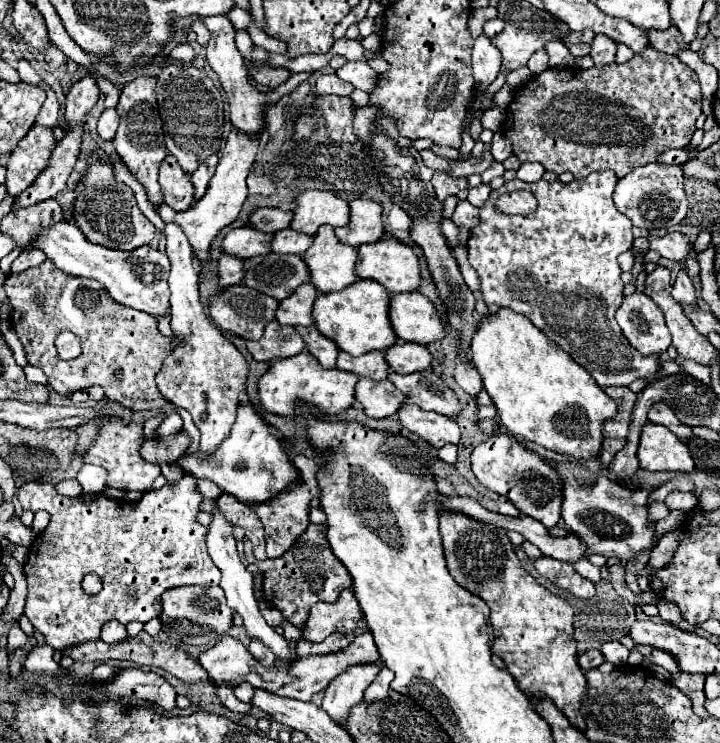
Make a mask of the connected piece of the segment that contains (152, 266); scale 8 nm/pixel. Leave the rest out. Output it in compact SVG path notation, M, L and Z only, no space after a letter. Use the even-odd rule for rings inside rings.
M73 219L63 221L61 225L51 225L43 229L37 239L31 241L33 249L39 249L51 259L61 271L69 275L81 275L91 277L103 283L107 293L121 305L133 307L137 311L145 311L153 315L155 319L161 319L169 313L169 287L167 287L167 275L169 275L169 259L159 249L153 249L149 245L143 245L135 251L117 251L107 249L101 245L95 245L87 241L79 227L75 227ZM121 285L121 289L119 289Z

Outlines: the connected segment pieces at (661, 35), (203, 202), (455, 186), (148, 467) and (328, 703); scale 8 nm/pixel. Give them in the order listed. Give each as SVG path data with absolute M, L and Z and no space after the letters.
M671 25L667 31L649 31L649 43L653 49L659 49L667 55L677 55L681 49L687 49L689 45L679 35L679 29Z
M231 131L229 139L227 139L227 145L223 149L223 155L219 159L219 165L217 165L217 171L215 175L211 177L209 181L209 187L207 187L207 193L193 205L189 207L187 211L171 211L169 207L159 207L159 217L163 219L163 223L175 223L183 229L183 233L187 235L189 243L191 243L191 249L193 249L193 255L195 259L199 259L201 263L207 263L211 259L209 251L211 251L211 243L213 239L219 235L219 231L227 225L231 225L239 211L241 211L241 205L243 201L247 199L247 173L255 161L255 153L257 153L257 147L259 147L259 137L251 137L251 135L243 135L239 131Z
M439 171L433 173L431 185L433 185L435 197L437 197L439 201L445 201L445 199L451 197L451 195L457 195L461 189L469 189L465 177L451 177L451 175L439 173Z
M105 417L101 421L101 431L97 439L89 445L89 449L83 455L83 463L99 465L109 471L107 475L107 487L115 487L121 491L149 491L155 477L161 475L161 469L157 463L149 463L139 455L139 449L143 445L143 425L141 423L125 423L121 417Z
M383 661L379 663L365 663L365 665L351 665L343 673L339 673L325 689L323 709L335 719L335 723L345 725L349 709L363 699L365 689L377 677Z

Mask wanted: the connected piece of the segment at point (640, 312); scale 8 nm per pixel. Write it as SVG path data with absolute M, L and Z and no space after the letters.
M633 293L623 299L615 319L627 341L641 355L665 355L671 345L671 335L661 309L643 293Z

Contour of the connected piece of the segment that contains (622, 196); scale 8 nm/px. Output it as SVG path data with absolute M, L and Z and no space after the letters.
M649 163L637 167L627 177L619 179L615 193L613 193L615 207L627 215L635 227L641 229L667 229L681 223L687 215L689 203L683 191L683 169L681 165L663 165L663 163Z

